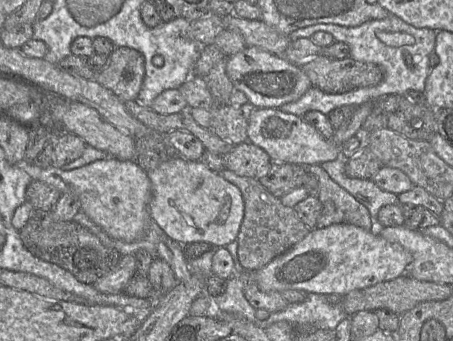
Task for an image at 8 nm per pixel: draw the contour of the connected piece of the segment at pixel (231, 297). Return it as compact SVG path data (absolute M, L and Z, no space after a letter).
M235 274L227 280L226 290L214 299L214 305L220 312L240 314L255 323L256 309L248 302L243 291L241 274Z

